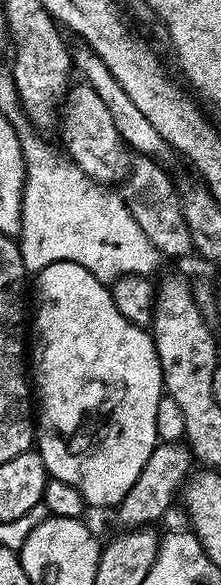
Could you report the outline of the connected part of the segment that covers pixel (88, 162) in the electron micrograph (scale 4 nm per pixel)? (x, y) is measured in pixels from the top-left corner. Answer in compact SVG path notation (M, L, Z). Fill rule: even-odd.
M87 83L73 84L69 88L62 103L62 129L64 125L64 141L68 144L67 156L90 179L99 181L105 187L112 187L123 182L127 177L130 165L130 150L110 119L110 110L106 103L98 99L98 95Z

